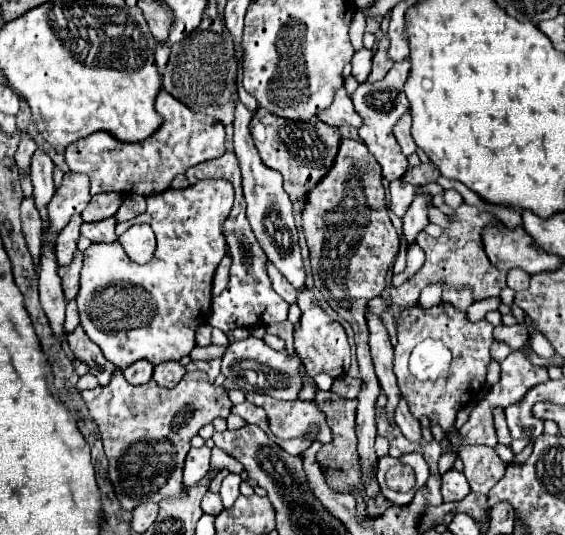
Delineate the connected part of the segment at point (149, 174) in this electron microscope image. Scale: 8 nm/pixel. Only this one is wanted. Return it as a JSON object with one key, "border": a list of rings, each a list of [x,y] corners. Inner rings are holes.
{"border":[[[167,91],[159,93],[155,109],[163,117],[163,125],[143,143],[115,143],[111,135],[99,131],[67,147],[65,159],[69,169],[85,173],[91,179],[91,195],[107,191],[137,195],[151,195],[153,191],[159,193],[169,189],[175,175],[225,153],[225,127],[215,117],[191,111],[175,97],[167,95]]]}

